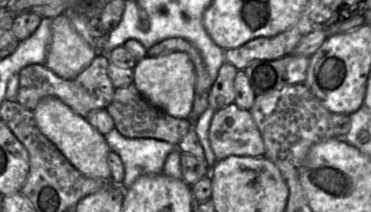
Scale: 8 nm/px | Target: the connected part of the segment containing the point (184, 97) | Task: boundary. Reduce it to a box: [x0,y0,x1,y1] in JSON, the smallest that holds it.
[133,52,195,119]

